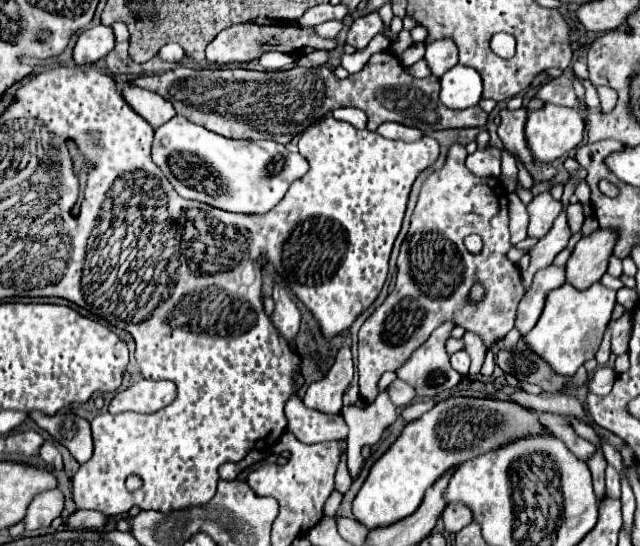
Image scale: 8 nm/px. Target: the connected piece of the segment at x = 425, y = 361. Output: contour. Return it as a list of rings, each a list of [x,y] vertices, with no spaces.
[[[451,322],[439,326],[397,370],[397,378],[413,386],[417,398],[435,398],[437,394],[457,386],[461,380],[461,374],[451,368],[445,352],[445,340],[449,338],[451,328]]]

